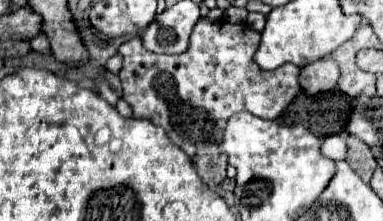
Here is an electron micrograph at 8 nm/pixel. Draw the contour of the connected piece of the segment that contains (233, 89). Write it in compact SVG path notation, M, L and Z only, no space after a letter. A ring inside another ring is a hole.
M201 18L195 24L191 34L191 44L185 54L165 56L153 54L141 46L141 38L131 38L129 42L121 44L119 54L123 58L123 68L119 72L123 84L123 100L131 106L133 118L147 118L153 124L161 126L173 144L177 144L197 166L201 180L209 188L217 188L225 180L227 168L227 154L219 148L223 140L223 130L227 120L237 112L249 112L257 118L275 120L299 94L299 68L293 64L285 64L273 72L261 72L259 66L253 62L253 54L257 50L261 34L251 30L247 24L231 24L231 22L209 22Z

